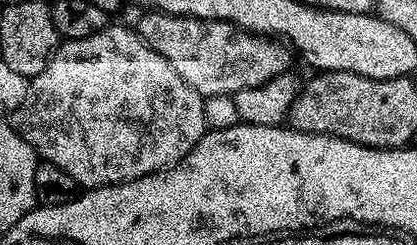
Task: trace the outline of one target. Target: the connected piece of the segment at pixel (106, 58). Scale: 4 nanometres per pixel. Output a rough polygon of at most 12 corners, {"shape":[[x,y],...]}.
{"shape":[[132,26],[64,40],[19,134],[82,188],[175,166],[205,100]]}

